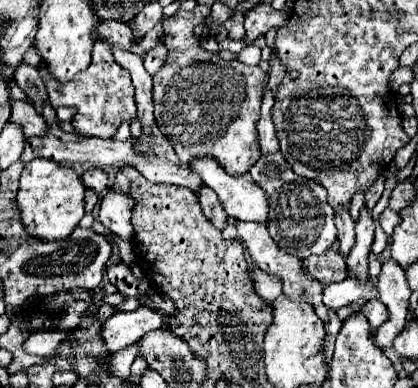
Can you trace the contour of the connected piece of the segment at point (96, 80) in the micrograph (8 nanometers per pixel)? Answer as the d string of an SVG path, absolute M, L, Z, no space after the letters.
M102 21L98 33L102 39L96 39L94 43L90 67L78 73L72 81L68 83L54 81L54 77L48 75L48 65L44 65L44 61L38 67L40 67L40 75L44 77L44 85L46 85L52 107L64 105L64 107L76 109L76 115L72 117L72 127L76 133L112 139L122 121L132 123L136 119L136 101L134 101L134 85L130 79L130 71L120 67L114 61L112 47L116 45L120 49L132 49L134 39L132 39L130 27L122 21Z

